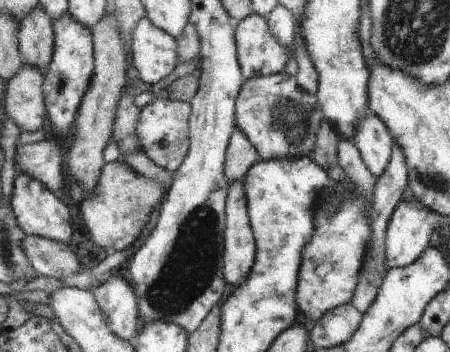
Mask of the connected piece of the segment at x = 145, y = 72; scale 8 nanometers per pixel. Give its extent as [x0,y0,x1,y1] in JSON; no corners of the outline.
[133,17,179,85]

